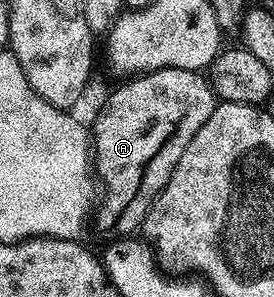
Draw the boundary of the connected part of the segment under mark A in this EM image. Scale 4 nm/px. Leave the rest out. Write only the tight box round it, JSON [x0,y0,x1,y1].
[92,67,216,237]

